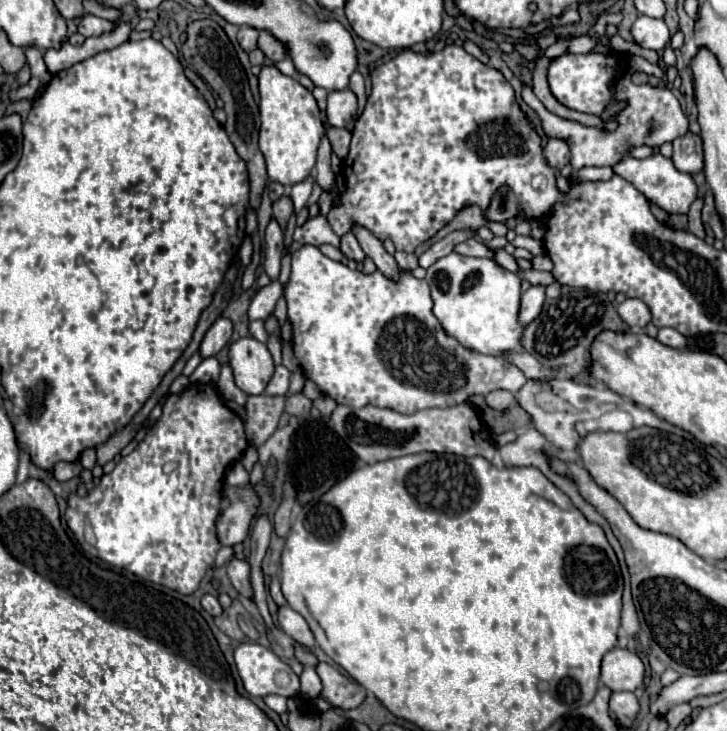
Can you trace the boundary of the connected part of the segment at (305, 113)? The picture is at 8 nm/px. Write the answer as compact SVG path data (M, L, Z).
M264 66L260 72L260 134L258 146L266 158L268 178L284 186L302 182L316 164L316 150L326 134L314 96L290 76L280 74L276 66Z

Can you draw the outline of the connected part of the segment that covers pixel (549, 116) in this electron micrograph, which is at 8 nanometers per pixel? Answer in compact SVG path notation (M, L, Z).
M624 74L622 80L618 82L616 98L618 100L624 98L628 102L628 106L616 116L620 126L614 132L602 132L598 128L588 128L588 126L564 120L564 118L548 112L542 106L542 102L534 96L530 86L524 86L522 98L538 114L538 118L542 120L542 130L544 130L546 138L566 140L566 144L568 144L568 148L572 152L572 166L574 166L574 170L584 168L584 166L614 166L616 162L622 160L622 156L626 154L626 150L630 146L648 144L652 148L658 148L664 142L672 142L674 138L684 136L688 132L688 120L686 120L678 100L676 100L676 96L668 88L652 88L650 84L636 86L630 80L630 74Z

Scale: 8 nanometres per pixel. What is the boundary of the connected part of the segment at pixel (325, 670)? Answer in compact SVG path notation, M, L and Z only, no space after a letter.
M320 662L318 676L322 680L320 698L324 698L332 708L352 710L364 702L366 690L356 680L350 680L348 676L338 672L334 666Z

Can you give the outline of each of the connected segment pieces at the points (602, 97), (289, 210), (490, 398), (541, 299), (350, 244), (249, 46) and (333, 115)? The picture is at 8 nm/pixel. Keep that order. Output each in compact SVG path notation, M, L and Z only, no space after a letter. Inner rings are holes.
M586 52L586 54L562 54L550 60L548 66L548 84L554 98L578 112L600 116L610 104L614 104L612 88L626 72L626 58L618 58L616 54L600 54L600 52Z
M282 196L278 202L272 204L272 216L274 220L280 224L282 232L286 230L286 224L288 224L288 218L294 214L294 208L292 208L292 200L288 196Z
M494 390L494 392L486 394L486 404L494 410L506 410L512 402L514 402L514 394L506 392L506 390Z
M530 286L522 294L522 306L520 306L520 324L530 324L538 312L542 312L542 304L546 302L546 286Z
M346 232L344 236L340 236L340 250L342 250L342 254L346 258L350 258L354 262L362 262L364 260L364 252L362 252L362 248L360 248L360 244L354 238L352 232Z
M242 26L238 30L238 44L242 46L244 52L252 52L256 48L256 40L258 40L258 30Z
M352 90L328 92L328 124L334 128L352 128L358 112L356 94Z

